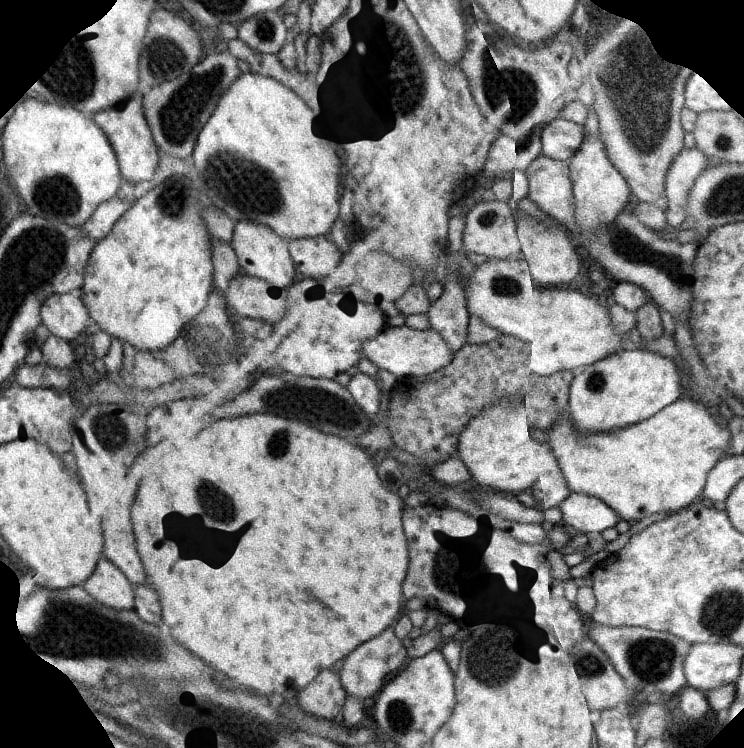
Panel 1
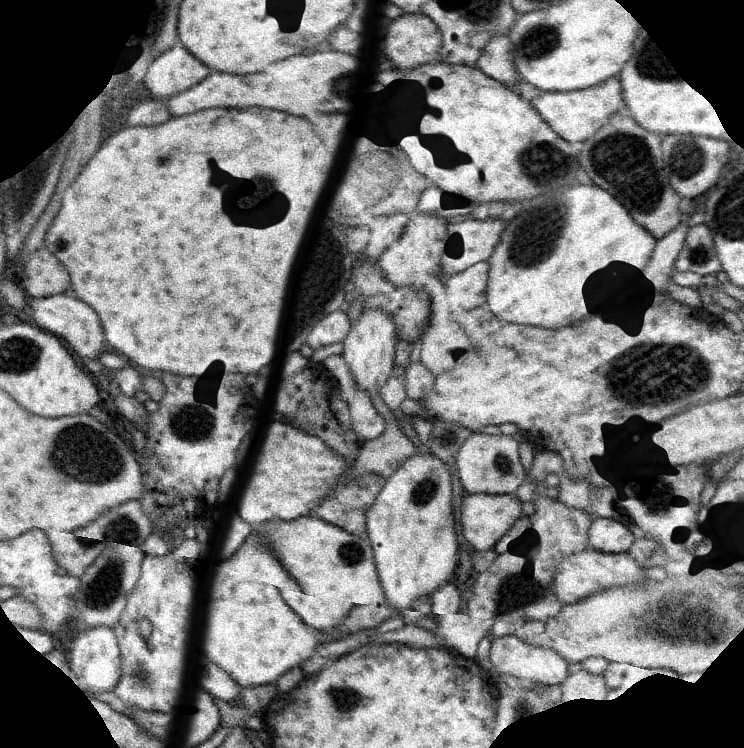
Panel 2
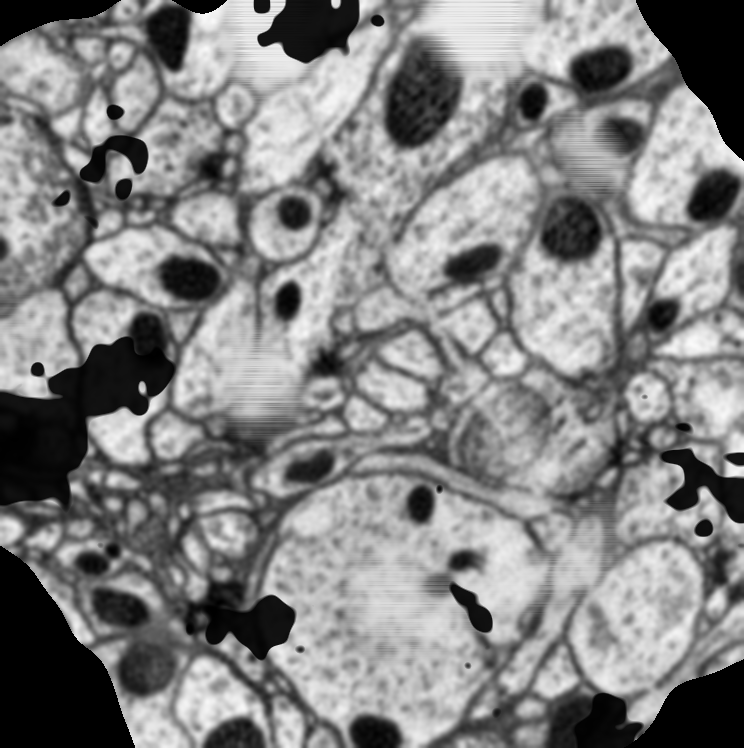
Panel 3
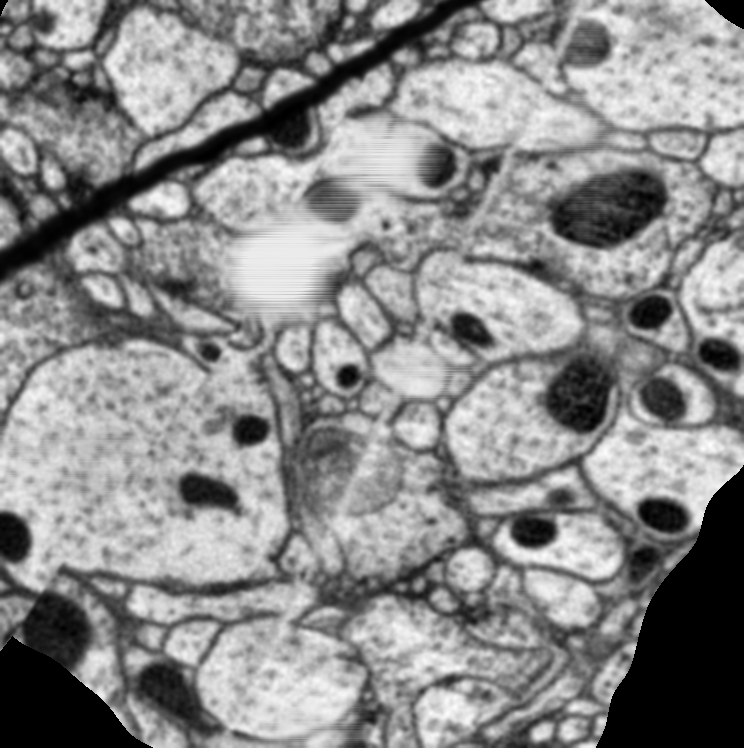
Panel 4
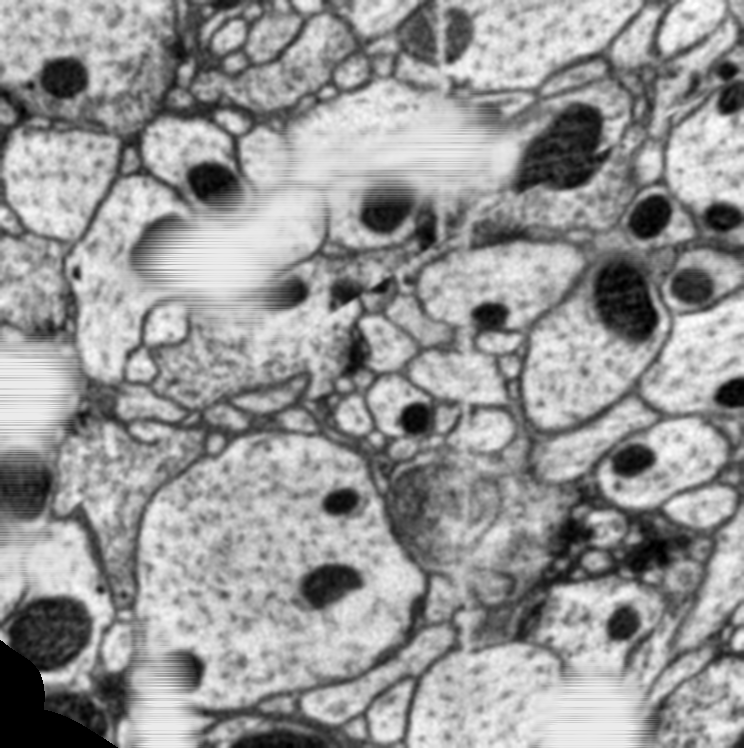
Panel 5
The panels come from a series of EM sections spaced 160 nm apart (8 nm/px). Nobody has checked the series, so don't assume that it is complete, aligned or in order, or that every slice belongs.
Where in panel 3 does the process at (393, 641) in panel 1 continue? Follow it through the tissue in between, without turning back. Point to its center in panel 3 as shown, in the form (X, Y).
(291, 728)

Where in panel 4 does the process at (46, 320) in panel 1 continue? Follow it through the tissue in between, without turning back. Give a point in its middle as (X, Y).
(472, 570)

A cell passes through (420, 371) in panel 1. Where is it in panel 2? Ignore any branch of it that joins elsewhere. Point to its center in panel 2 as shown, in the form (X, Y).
(368, 350)

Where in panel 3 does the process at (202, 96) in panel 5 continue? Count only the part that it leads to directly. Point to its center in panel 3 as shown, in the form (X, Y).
(181, 143)

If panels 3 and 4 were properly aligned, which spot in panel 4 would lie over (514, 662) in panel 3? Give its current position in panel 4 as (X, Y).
(175, 598)

